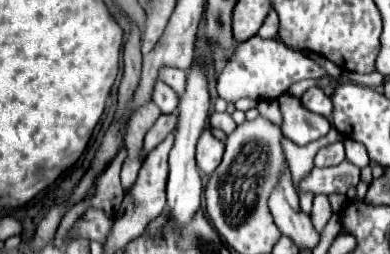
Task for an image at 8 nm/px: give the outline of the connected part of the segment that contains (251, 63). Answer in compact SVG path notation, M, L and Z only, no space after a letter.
M253 36L241 42L231 54L225 70L219 74L217 92L227 102L229 100L237 102L239 98L245 98L245 96L253 100L275 100L279 98L279 94L283 94L291 84L299 82L301 78L321 78L321 76L325 76L325 70L317 66L303 52L289 48L279 40L265 40L265 38Z

